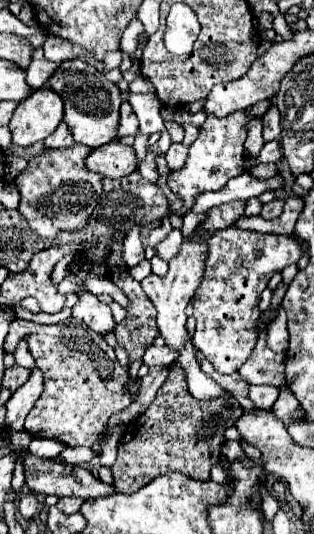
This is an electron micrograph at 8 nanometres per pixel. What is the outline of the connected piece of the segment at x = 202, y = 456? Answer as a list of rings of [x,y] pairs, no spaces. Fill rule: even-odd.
[[[178,362],[170,364],[168,378],[158,388],[156,398],[142,416],[128,424],[122,436],[118,458],[110,466],[114,486],[122,494],[132,494],[156,476],[170,472],[180,472],[202,482],[210,480],[210,468],[220,460],[220,446],[226,442],[224,432],[238,420],[238,416],[242,416],[242,406],[232,394],[222,396],[222,400],[194,400],[188,392],[182,366]],[[182,430],[190,430],[190,436]]]

